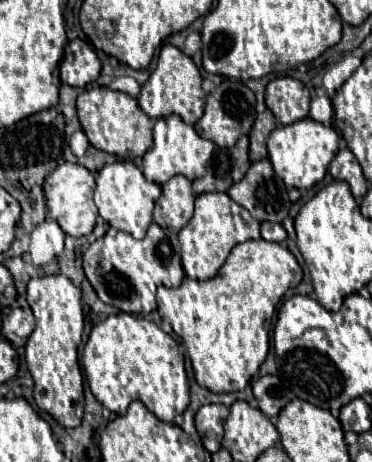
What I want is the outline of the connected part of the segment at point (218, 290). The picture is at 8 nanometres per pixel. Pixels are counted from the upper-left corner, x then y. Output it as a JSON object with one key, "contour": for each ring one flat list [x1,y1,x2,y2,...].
{"contour":[[275,242,237,244,219,274,199,282,185,278,179,288,157,288,159,314,187,346,199,386,223,394,243,390,259,372,269,350,269,328,277,304,303,278,295,256]]}

